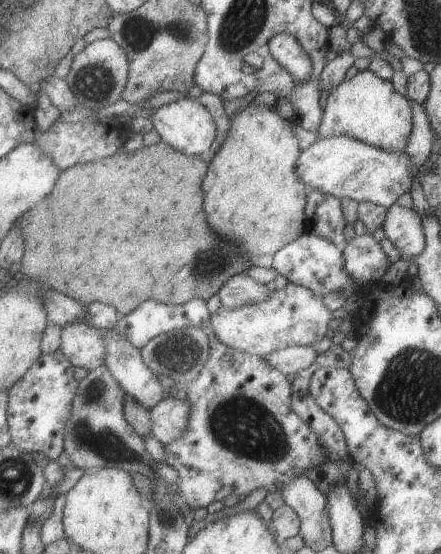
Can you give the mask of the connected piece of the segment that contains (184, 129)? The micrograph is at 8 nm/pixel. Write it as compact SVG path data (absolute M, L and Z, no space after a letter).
M182 99L156 108L153 113L156 130L172 147L188 155L203 156L212 150L219 134L218 121L204 103L196 99Z

